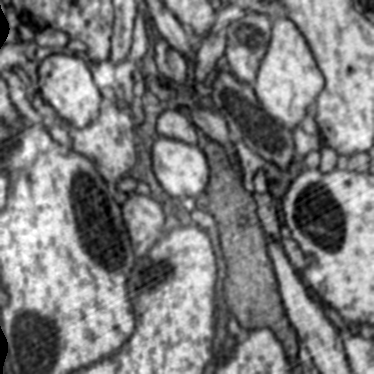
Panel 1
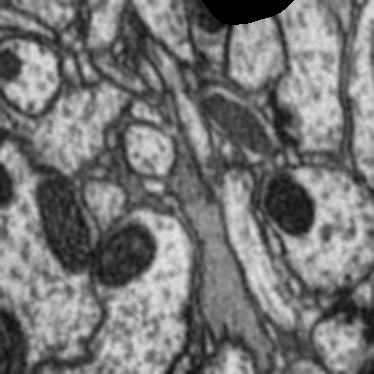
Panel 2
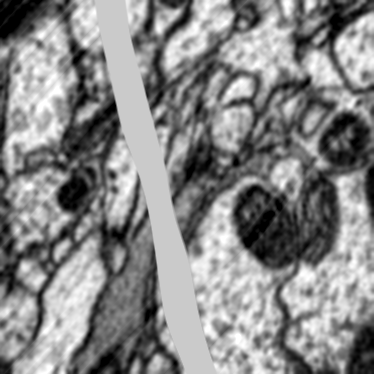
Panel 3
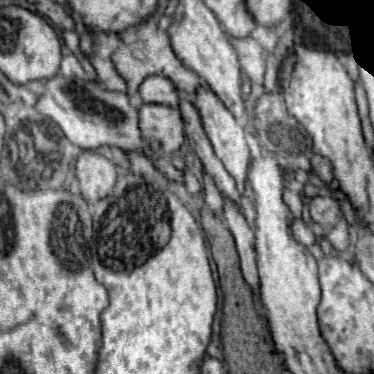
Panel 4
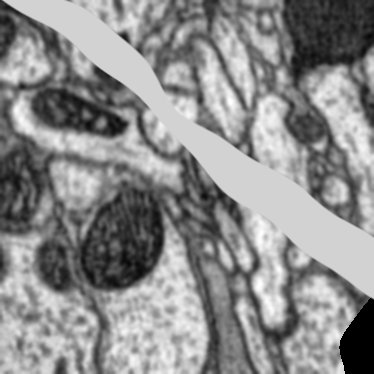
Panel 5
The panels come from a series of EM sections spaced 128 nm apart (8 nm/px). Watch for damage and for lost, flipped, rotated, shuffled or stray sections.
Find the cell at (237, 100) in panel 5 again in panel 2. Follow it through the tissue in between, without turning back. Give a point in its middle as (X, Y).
(245, 235)

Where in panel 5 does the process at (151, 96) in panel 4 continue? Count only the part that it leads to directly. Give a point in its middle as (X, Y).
(179, 73)

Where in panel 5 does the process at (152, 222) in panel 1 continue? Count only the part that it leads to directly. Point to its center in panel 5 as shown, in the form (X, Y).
(80, 188)

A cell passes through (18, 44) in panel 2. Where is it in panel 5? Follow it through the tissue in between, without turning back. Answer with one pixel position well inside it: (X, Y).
(5, 45)

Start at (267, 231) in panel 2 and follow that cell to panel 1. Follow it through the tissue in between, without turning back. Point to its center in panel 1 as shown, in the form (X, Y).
(301, 260)

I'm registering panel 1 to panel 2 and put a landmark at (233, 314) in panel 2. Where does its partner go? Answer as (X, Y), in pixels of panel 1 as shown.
(266, 329)

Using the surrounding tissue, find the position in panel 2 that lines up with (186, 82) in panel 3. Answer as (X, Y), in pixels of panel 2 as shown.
(198, 101)

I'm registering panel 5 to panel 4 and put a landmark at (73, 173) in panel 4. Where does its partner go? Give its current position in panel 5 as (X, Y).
(62, 191)

